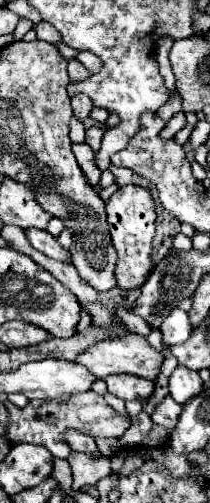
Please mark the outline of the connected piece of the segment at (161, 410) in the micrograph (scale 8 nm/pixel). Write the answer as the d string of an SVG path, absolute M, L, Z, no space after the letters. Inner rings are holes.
M167 396L167 398L155 408L151 420L153 420L153 424L159 424L159 426L165 426L165 428L173 430L173 428L177 426L177 422L179 422L181 410L183 410L183 406L177 404L171 396Z

